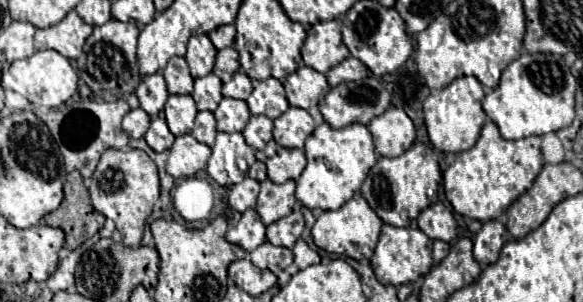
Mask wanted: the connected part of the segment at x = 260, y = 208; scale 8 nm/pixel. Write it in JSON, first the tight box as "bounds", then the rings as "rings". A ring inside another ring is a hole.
{"bounds":[255,179,295,225],"rings":[[[265,179],[261,183],[261,193],[257,197],[255,211],[259,213],[261,221],[265,225],[271,225],[273,221],[285,217],[291,213],[295,199],[295,181],[285,181],[281,185]]]}

